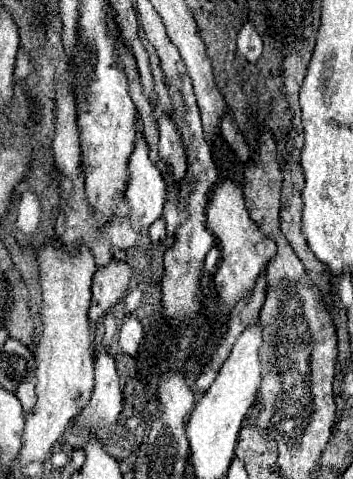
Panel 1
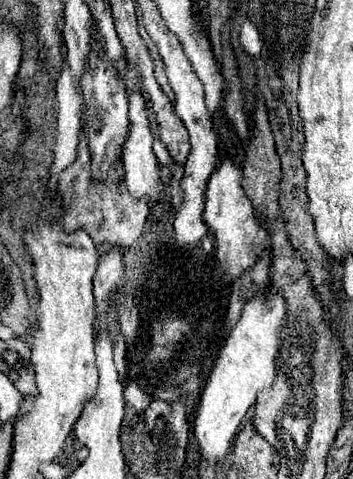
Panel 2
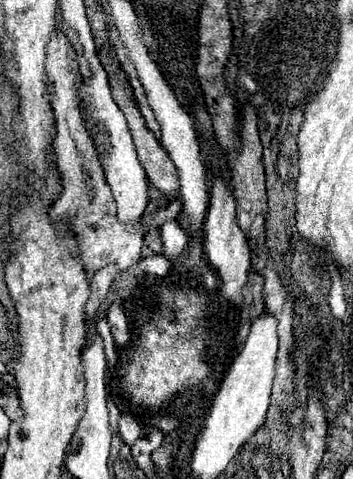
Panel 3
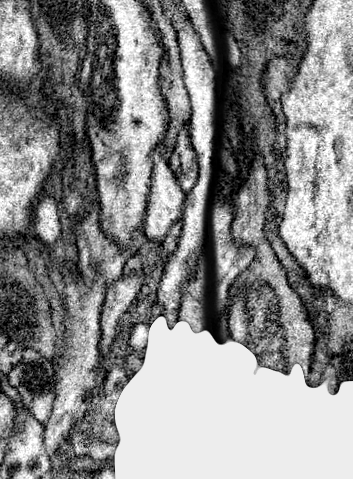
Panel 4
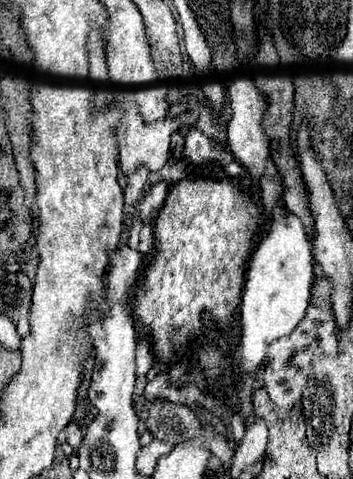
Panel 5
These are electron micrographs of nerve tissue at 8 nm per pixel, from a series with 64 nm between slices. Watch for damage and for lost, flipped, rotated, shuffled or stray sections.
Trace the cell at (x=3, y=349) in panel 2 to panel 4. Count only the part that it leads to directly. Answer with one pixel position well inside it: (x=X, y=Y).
(x=34, y=375)

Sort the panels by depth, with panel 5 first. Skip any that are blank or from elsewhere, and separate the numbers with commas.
5, 3, 2, 1, 4

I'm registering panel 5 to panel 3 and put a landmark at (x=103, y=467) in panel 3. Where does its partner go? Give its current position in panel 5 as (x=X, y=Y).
(x=128, y=403)

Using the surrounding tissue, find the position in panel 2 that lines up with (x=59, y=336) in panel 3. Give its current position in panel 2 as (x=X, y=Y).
(x=69, y=302)

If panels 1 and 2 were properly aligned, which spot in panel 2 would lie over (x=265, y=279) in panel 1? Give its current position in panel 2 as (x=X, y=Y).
(x=264, y=278)

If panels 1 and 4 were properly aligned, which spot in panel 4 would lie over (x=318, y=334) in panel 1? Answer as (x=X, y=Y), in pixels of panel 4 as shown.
(x=295, y=336)

